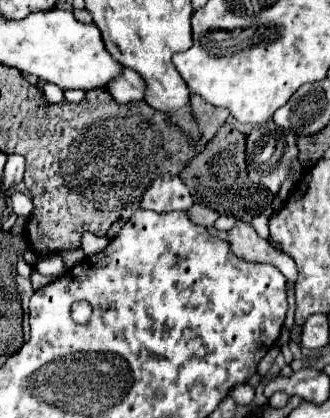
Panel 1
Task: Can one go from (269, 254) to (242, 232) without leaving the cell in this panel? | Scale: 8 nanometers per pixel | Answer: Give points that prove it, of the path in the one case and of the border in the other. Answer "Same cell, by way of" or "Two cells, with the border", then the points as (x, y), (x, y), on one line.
Same cell, by way of (252, 254)

